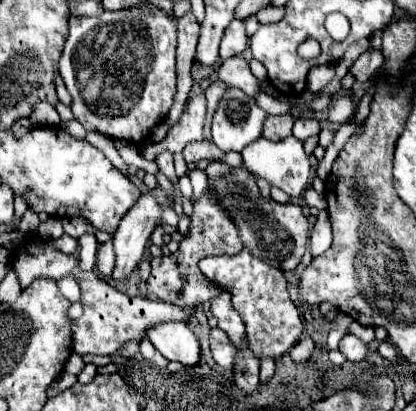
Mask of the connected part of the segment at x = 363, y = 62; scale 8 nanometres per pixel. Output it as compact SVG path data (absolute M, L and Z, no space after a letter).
M369 48L353 66L351 72L355 74L357 80L361 82L369 82L371 78L375 78L379 74L383 66L383 52L381 48Z

